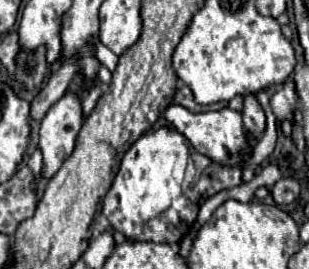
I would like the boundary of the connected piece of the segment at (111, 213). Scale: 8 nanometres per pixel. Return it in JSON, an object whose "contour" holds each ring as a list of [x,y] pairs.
{"contour":[[[169,126],[145,132],[135,140],[135,144],[125,152],[121,168],[103,200],[103,214],[111,226],[123,232],[129,240],[171,244],[185,238],[199,212],[195,204],[175,202],[183,198],[183,174],[189,156],[187,138]]]}

